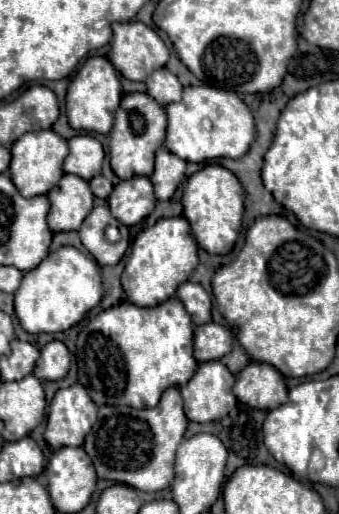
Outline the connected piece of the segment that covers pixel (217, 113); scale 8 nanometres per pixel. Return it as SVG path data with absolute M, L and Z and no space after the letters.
M184 86L182 100L166 106L166 148L186 162L210 162L214 158L242 158L256 140L256 124L248 106L236 92L202 86Z

